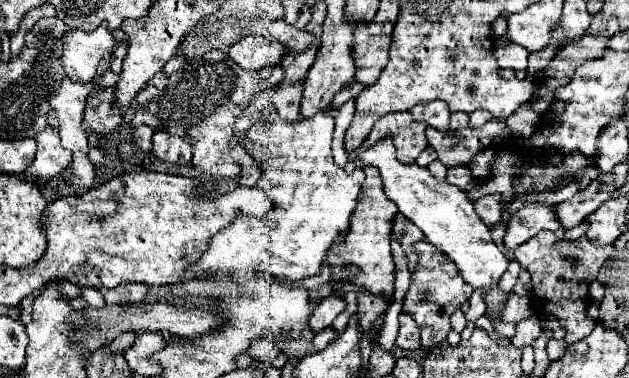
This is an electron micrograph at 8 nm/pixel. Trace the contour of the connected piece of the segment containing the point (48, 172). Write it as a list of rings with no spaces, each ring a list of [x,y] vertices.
[[[46,127],[34,139],[38,143],[38,151],[36,151],[34,163],[26,169],[26,175],[48,177],[48,179],[60,175],[70,165],[72,153],[60,145],[60,137],[56,129]]]

